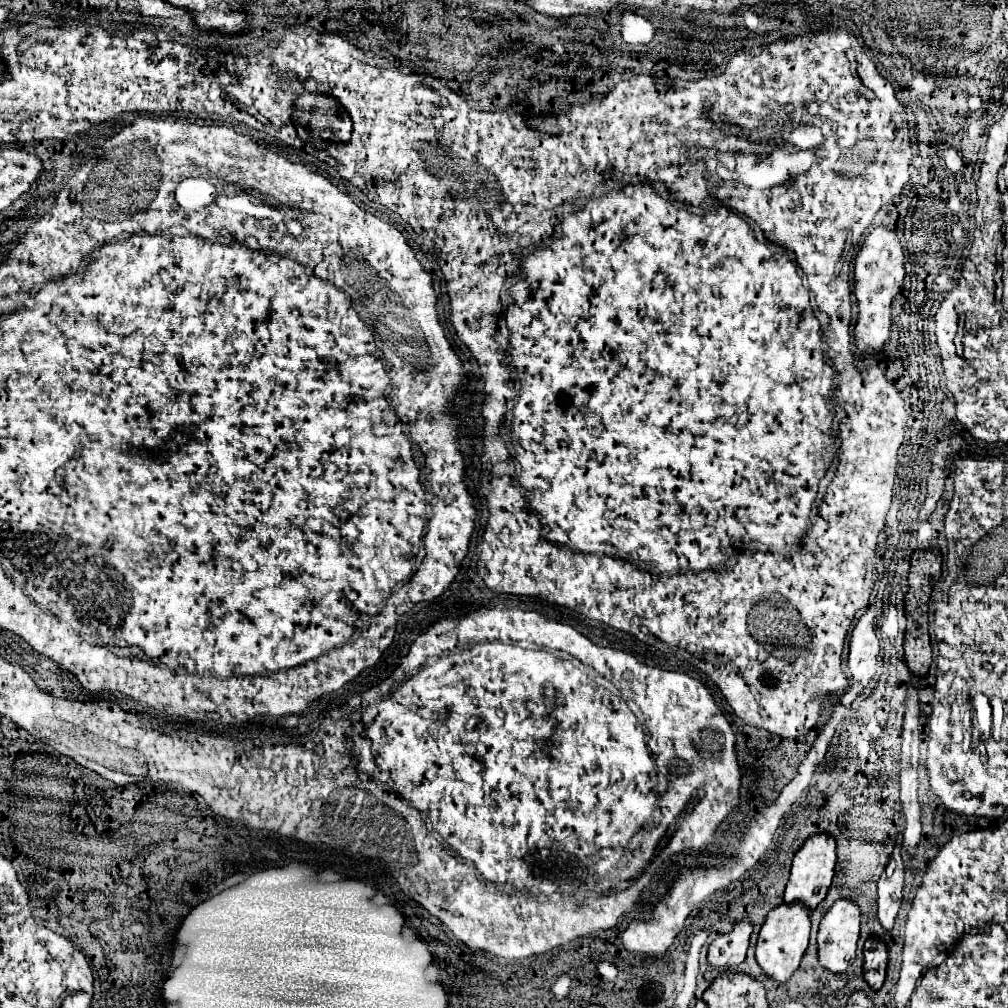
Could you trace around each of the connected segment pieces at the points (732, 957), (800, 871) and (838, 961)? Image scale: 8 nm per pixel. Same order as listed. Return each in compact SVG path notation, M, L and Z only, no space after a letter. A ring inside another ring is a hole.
M748 918L736 922L732 932L728 932L724 936L718 936L710 944L710 948L708 948L708 962L712 966L724 968L724 970L736 968L746 958L750 934L752 934L752 922Z
M826 832L812 834L794 856L790 878L788 878L786 892L784 892L784 902L796 902L798 900L798 902L804 902L808 908L816 908L824 900L824 896L832 884L836 858L838 858L836 856L836 840Z
M838 900L824 914L818 930L820 964L830 972L844 972L856 956L860 908L852 900Z

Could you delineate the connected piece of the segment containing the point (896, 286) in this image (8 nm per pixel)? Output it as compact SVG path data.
M878 226L874 228L860 246L860 252L854 260L854 294L858 298L858 322L854 328L856 346L862 354L876 354L884 350L884 344L890 336L890 304L892 298L902 290L904 280L904 252L896 238L896 232Z

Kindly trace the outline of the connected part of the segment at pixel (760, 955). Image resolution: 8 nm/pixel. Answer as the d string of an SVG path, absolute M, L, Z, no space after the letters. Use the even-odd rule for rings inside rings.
M780 904L766 916L756 944L756 960L762 970L776 982L786 982L798 970L798 964L808 948L810 926L810 912L806 912L804 904Z

